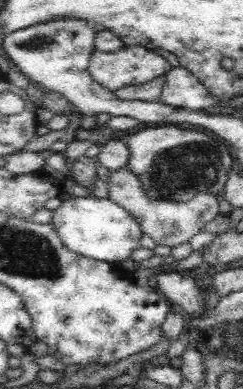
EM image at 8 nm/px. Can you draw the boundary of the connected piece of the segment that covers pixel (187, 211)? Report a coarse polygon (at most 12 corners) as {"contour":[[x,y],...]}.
{"contour":[[124,169],[109,199],[156,246],[187,244],[218,214],[218,194],[150,200]]}

